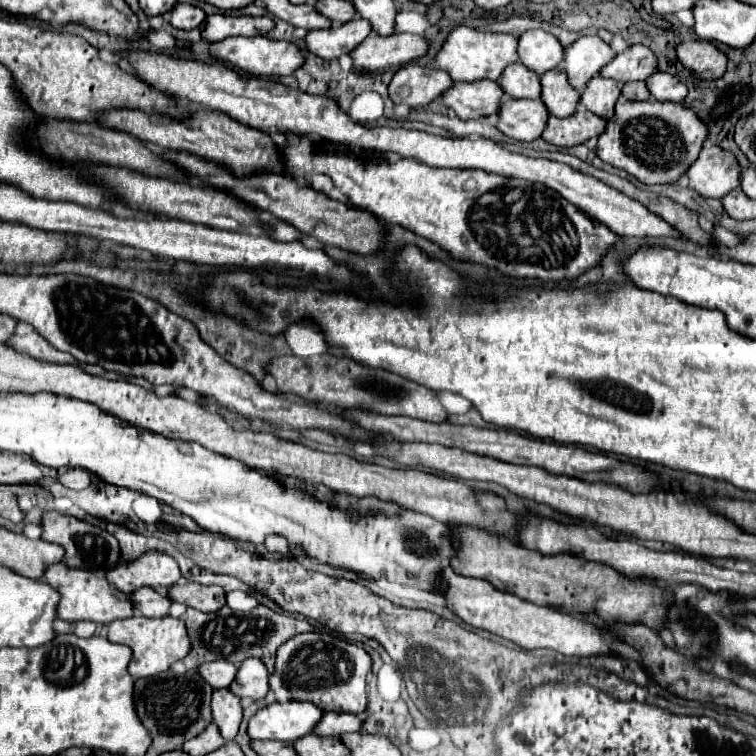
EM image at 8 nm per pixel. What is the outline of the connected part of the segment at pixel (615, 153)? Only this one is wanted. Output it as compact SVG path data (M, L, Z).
M627 101L615 105L615 115L607 121L607 129L599 135L597 155L645 185L677 183L699 157L709 131L691 109L681 103L659 101Z

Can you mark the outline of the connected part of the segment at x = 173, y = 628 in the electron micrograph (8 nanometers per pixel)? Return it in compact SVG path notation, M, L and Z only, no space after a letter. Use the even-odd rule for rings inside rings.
M135 615L125 621L113 621L107 629L107 639L111 643L121 643L133 649L133 661L129 663L129 673L133 679L139 677L153 677L167 671L175 661L185 659L189 655L189 635L187 627L181 619L163 617L163 619L149 619Z

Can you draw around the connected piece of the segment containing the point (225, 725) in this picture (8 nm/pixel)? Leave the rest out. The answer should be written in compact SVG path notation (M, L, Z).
M217 689L213 691L213 723L219 727L225 741L233 741L241 719L243 719L243 707L239 703L239 697L233 695L229 689Z

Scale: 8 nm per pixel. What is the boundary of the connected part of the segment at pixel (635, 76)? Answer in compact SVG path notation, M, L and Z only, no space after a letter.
M633 45L625 53L619 53L605 69L601 69L603 77L611 77L617 83L629 81L645 81L657 71L657 57L645 45Z

